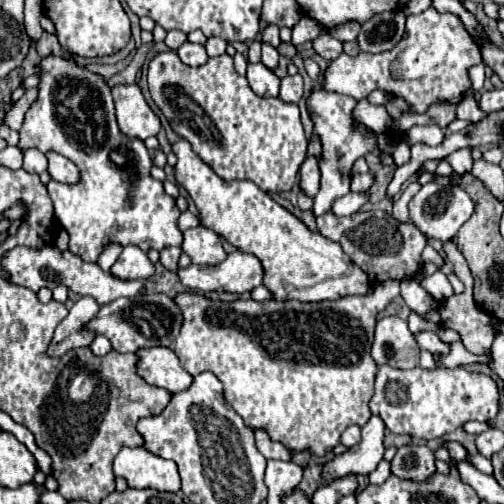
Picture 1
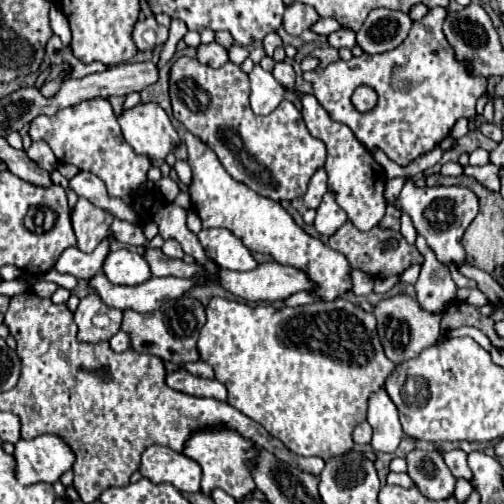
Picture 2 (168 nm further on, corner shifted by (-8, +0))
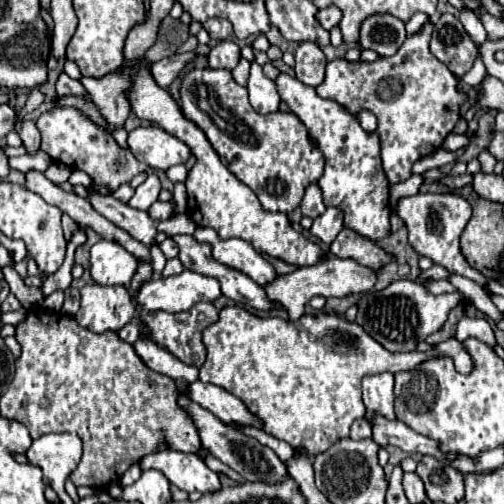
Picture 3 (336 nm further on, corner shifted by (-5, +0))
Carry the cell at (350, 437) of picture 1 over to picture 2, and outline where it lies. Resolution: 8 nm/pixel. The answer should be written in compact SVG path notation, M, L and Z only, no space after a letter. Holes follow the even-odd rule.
M368 422L358 424L354 428L354 442L362 446L362 444L370 444L370 440L372 440L372 428L368 426Z

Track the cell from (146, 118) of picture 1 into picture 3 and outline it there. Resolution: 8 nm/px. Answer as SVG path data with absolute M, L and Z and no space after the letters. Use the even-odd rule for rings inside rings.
M155 124L137 126L135 130L131 130L127 144L139 162L155 170L167 170L173 164L183 164L191 154L185 142L167 134Z

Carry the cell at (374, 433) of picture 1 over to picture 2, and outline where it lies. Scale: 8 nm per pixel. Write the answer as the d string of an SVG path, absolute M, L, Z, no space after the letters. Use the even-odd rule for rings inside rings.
M384 386L372 392L368 400L368 424L374 424L374 436L372 436L374 450L394 452L398 448L404 432L398 422L398 410Z

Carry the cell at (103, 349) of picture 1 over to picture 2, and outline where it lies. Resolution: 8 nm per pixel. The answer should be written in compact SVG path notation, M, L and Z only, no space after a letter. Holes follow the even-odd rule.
M120 330L116 336L110 338L110 346L112 346L114 352L124 352L124 350L128 350L128 348L130 348L130 338L128 338L128 334L124 334L124 332Z

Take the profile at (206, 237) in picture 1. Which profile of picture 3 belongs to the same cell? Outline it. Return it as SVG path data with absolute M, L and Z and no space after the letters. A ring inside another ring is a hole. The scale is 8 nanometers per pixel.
M201 226L195 228L193 238L201 244L209 244L211 254L217 262L247 274L257 284L271 282L277 276L273 266L259 252L255 252L253 246L249 246L249 242L245 242L241 238L227 238L225 240L213 228L201 228Z

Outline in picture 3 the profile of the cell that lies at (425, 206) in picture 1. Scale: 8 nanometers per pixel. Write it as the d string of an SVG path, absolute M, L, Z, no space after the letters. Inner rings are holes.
M457 194L405 196L395 202L395 214L405 222L407 230L409 230L409 244L413 246L413 250L419 256L427 256L435 264L445 266L449 272L467 276L485 288L487 278L479 270L475 270L467 264L467 260L463 258L461 248L459 248L459 236L471 218L471 206L463 196L457 196Z

